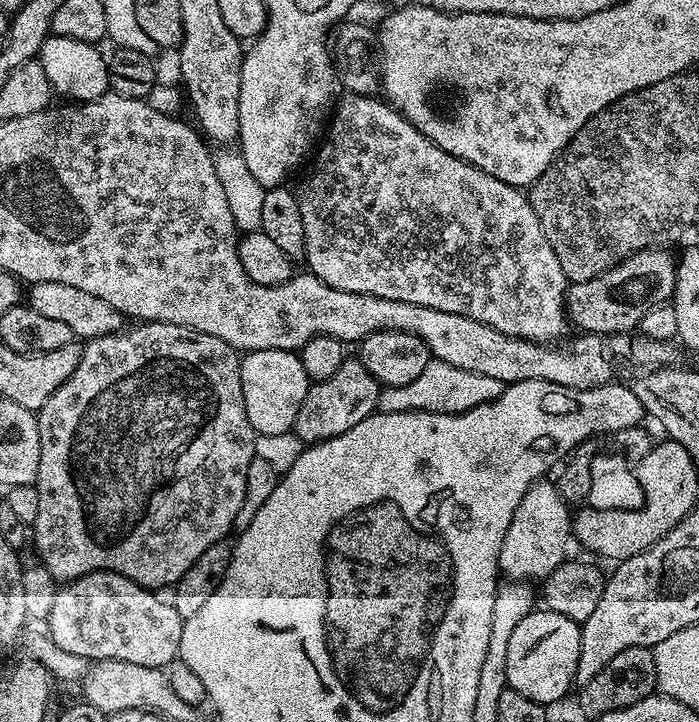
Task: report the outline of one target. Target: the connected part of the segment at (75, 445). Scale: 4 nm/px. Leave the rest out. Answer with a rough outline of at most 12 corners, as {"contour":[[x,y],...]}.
{"contour":[[87,341],[38,413],[35,555],[176,585],[258,433],[236,349]]}

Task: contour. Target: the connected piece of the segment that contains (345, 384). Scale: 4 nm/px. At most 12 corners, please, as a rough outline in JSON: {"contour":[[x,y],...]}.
{"contour":[[360,359],[309,383],[294,425],[319,442],[377,411],[381,387]]}

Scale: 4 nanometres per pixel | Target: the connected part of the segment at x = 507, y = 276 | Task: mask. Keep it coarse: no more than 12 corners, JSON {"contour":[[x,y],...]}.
{"contour":[[381,99],[295,189],[326,286],[570,328],[527,195]]}

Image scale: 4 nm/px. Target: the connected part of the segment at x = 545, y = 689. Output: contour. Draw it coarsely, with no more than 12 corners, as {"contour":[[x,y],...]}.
{"contour":[[534,610],[510,637],[506,682],[553,706],[574,688],[580,624]]}

